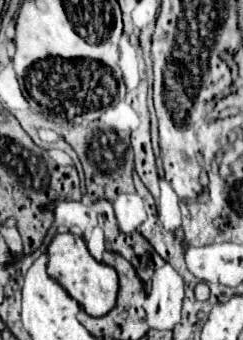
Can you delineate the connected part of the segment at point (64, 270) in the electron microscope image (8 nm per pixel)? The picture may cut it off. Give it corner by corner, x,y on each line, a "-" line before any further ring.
71,232
57,234
47,248
47,258
49,258
47,274
55,278
89,316
105,316
107,312
113,310
117,298
117,286
119,286
117,272
113,272
113,268
109,268
107,264
97,262
89,254
83,238
73,236

